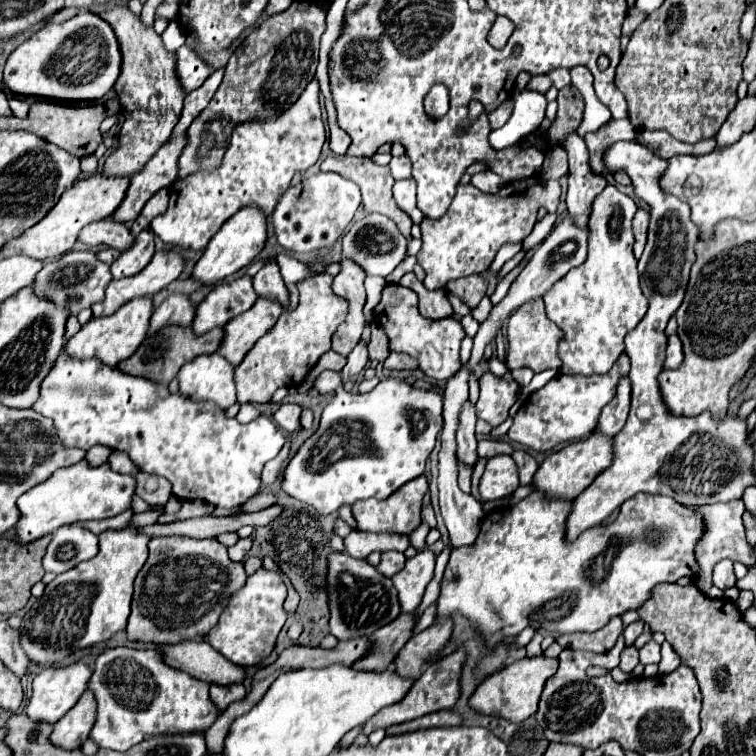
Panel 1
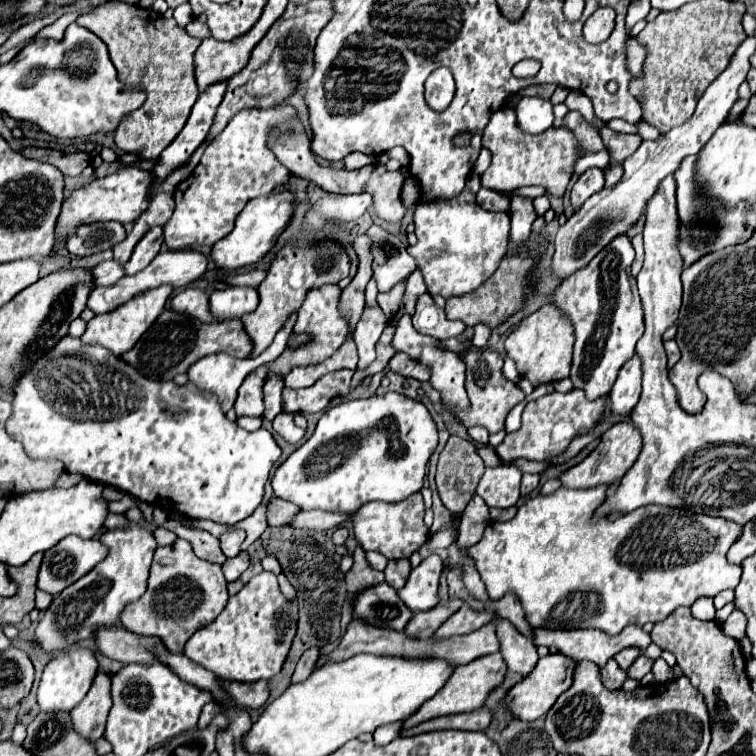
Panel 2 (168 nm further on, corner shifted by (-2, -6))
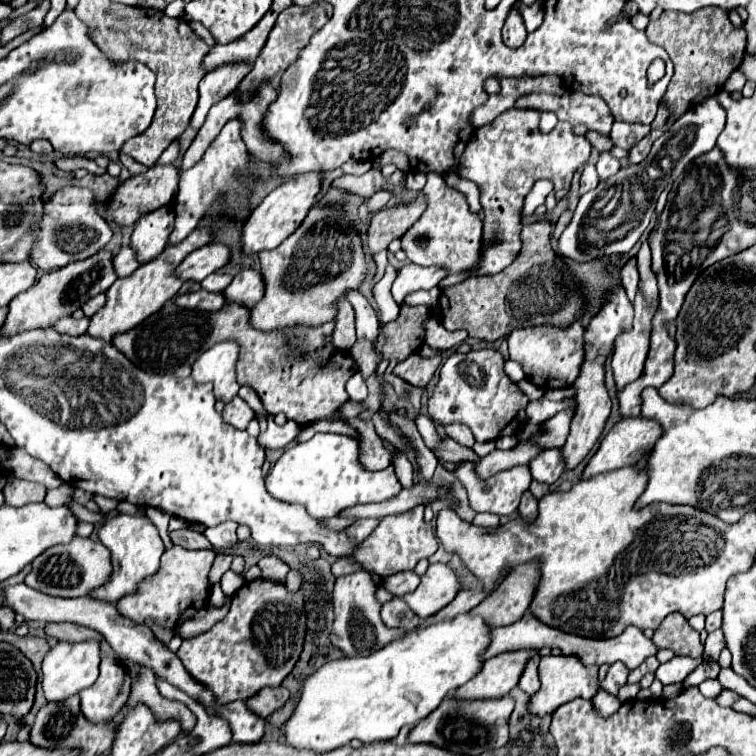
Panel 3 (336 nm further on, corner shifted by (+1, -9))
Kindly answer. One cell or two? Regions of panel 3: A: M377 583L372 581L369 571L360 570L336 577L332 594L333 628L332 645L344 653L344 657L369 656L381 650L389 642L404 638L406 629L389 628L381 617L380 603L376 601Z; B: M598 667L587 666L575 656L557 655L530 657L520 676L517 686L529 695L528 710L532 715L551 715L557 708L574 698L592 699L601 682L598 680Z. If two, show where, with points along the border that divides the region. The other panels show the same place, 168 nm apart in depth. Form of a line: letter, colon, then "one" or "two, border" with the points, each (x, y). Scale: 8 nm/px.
A: one
B: two, border (539, 657), (536, 668), (539, 687), (529, 695)

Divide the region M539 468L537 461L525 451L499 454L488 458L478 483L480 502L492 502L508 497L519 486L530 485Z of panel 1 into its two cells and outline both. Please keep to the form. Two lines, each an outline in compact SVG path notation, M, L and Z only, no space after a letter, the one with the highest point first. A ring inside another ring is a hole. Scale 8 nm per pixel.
M514 450L511 457L515 460L515 464L518 467L520 486L530 485L535 472L537 472L537 468L539 468L537 461L535 461L531 454L522 450Z
M499 454L488 458L483 476L478 483L480 502L492 502L508 497L520 486L518 467L511 454Z

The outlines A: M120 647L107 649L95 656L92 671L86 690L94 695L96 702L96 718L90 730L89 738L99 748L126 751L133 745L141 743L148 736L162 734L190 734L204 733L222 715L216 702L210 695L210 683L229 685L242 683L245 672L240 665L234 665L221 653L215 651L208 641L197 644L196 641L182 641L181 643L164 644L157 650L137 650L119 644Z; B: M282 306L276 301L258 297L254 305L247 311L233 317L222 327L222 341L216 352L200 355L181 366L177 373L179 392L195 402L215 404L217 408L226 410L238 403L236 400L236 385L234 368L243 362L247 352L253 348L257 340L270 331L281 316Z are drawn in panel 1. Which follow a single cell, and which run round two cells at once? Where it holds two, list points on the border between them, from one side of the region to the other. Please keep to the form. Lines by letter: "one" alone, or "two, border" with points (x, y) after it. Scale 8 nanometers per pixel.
A: two, border (157, 649), (163, 654), (169, 664), (175, 665), (188, 674), (209, 684)
B: two, border (216, 353), (220, 354), (233, 368)

